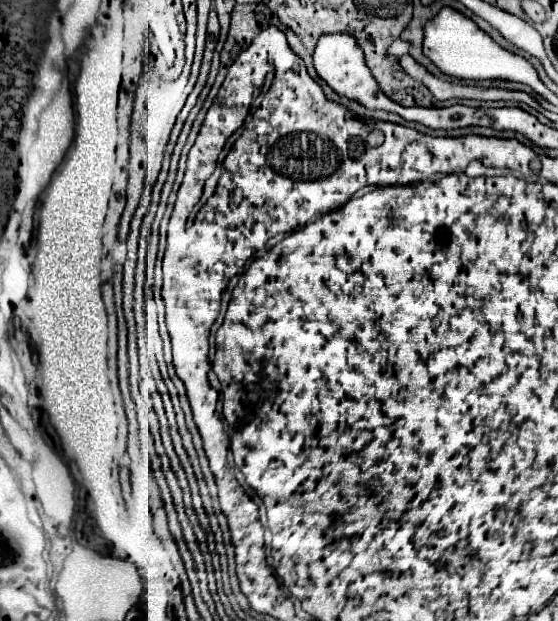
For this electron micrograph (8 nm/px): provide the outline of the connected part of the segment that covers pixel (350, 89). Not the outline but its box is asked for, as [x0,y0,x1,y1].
[313,33,399,113]

